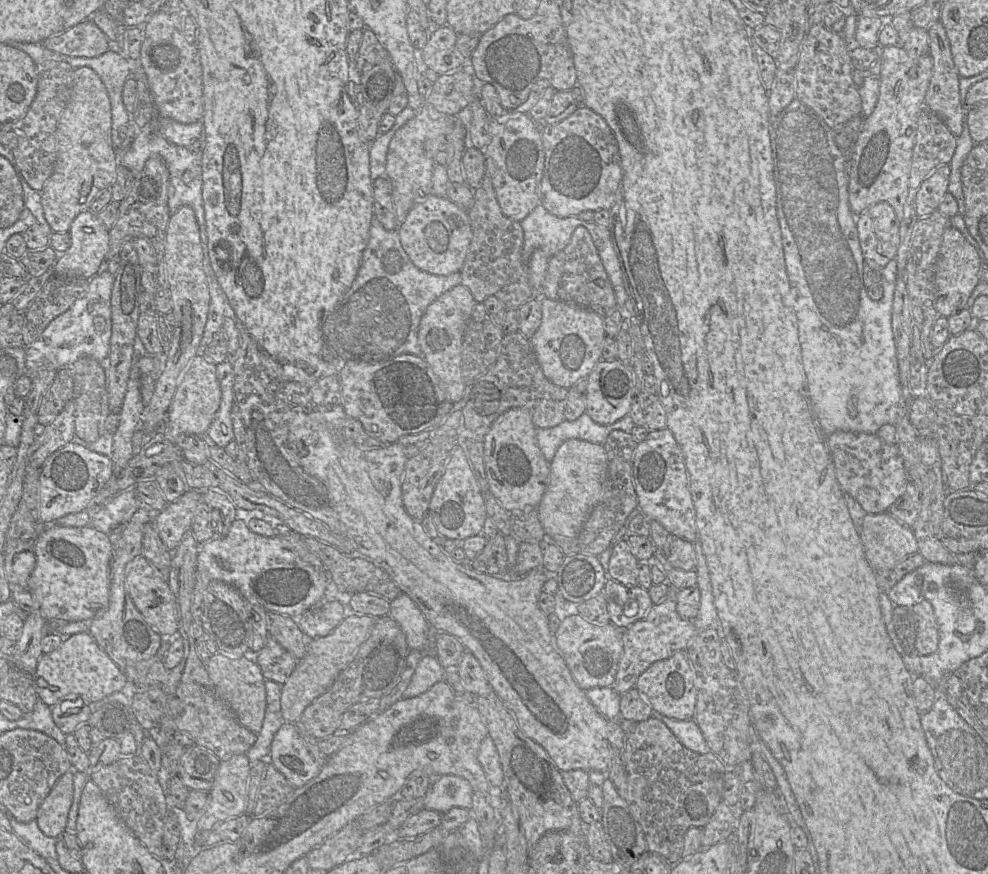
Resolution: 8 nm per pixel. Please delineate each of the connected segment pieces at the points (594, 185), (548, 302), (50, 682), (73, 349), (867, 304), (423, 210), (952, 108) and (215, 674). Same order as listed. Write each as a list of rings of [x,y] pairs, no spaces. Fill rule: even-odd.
[[[579,106],[564,120],[541,131],[545,162],[540,204],[561,218],[583,211],[609,210],[619,192],[622,166],[617,141],[606,121],[592,109]]]
[[[549,298],[533,300],[539,300],[542,309],[541,324],[530,339],[537,361],[548,380],[569,389],[579,380],[587,378],[602,360],[602,347],[606,337],[604,318],[574,304]]]
[[[89,633],[71,635],[53,652],[43,653],[32,680],[39,700],[49,707],[56,705],[68,694],[79,695],[88,705],[90,702],[100,701],[115,692],[120,692],[125,687],[131,688],[124,672]]]
[[[102,269],[89,280],[89,288],[86,295],[76,300],[66,312],[54,318],[41,336],[26,348],[26,375],[27,372],[30,372],[34,368],[59,370],[63,367],[69,367],[83,357],[92,357],[99,362],[104,361],[108,357],[111,338],[111,319],[110,322],[107,321],[105,323],[105,328],[102,331],[97,331],[93,320],[95,317],[102,316],[92,310],[94,304],[98,301],[110,302],[113,283],[114,276],[105,269]]]
[[[795,98],[777,116],[770,119],[770,142],[775,161],[777,176],[776,207],[780,224],[785,269],[790,289],[790,305],[795,313],[798,337],[801,347],[802,363],[806,375],[806,388],[815,417],[826,435],[836,431],[863,432],[877,434],[884,424],[895,425],[898,418],[898,406],[904,402],[902,387],[900,384],[897,350],[892,329],[892,306],[896,280],[898,277],[897,260],[894,258],[882,269],[883,297],[873,300],[868,295],[868,289],[864,285],[865,258],[859,242],[856,225],[856,215],[850,209],[849,191],[846,174],[845,153],[836,144],[833,129],[819,117],[812,109]]]
[[[430,194],[425,199],[414,204],[406,219],[399,224],[400,243],[411,262],[420,270],[434,275],[449,275],[460,272],[472,239],[472,229],[468,211],[465,211],[448,198]]]
[[[939,21],[934,23],[929,29],[930,51],[933,60],[933,71],[929,88],[925,96],[925,107],[938,115],[955,137],[961,135],[965,121],[966,107],[961,102],[959,81],[960,75],[954,63],[949,39],[943,24]]]
[[[217,653],[210,657],[205,668],[219,698],[233,711],[241,725],[258,735],[266,709],[265,678],[258,664],[253,659],[244,656],[232,658]]]

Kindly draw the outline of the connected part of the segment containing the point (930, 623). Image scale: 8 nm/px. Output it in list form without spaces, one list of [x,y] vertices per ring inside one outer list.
[[[926,601],[910,608],[915,625],[915,653],[930,655],[938,648],[939,630],[932,605]]]

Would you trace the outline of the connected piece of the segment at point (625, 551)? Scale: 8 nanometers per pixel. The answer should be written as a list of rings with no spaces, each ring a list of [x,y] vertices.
[[[625,539],[619,541],[613,548],[608,565],[608,578],[627,587],[638,585],[638,560],[631,553]]]

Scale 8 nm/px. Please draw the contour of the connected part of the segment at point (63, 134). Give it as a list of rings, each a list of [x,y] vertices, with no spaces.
[[[90,67],[74,69],[72,93],[60,115],[57,125],[57,158],[54,170],[41,193],[44,216],[53,232],[67,233],[75,217],[87,211],[95,196],[114,183],[119,161],[111,141],[111,102],[107,89],[97,73]]]

